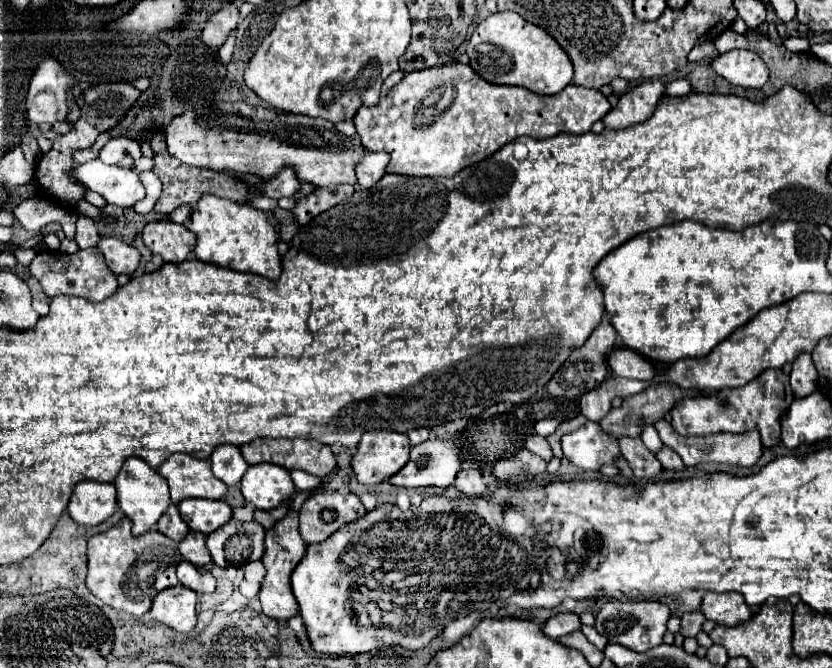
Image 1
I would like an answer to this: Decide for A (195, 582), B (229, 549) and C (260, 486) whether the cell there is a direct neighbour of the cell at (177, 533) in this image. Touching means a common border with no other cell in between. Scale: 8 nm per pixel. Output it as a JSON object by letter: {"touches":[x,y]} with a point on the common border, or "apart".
{"A":"apart","B":"apart","C":"apart"}

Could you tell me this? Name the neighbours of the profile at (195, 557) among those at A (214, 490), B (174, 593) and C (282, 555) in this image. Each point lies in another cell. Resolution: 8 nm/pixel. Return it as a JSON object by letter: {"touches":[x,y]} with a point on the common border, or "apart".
{"A":"apart","B":"apart","C":"apart"}

